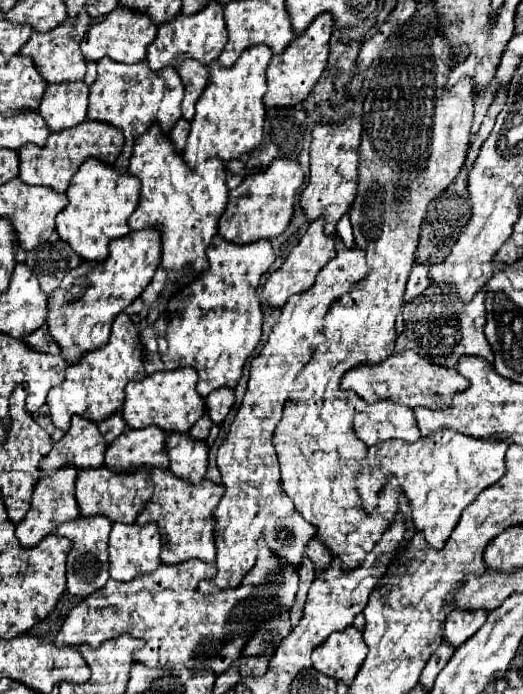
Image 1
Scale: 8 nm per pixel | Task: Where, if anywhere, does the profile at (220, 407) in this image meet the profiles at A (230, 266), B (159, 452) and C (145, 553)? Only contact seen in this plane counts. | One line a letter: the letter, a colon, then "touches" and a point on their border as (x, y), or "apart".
A: touches (218, 388)
B: apart
C: apart

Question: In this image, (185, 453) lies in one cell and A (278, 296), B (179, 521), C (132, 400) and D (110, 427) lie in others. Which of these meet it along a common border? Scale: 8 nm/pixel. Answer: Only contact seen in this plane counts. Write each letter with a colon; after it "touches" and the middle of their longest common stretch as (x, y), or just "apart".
A: apart
B: touches (184, 478)
C: touches (178, 430)
D: apart

